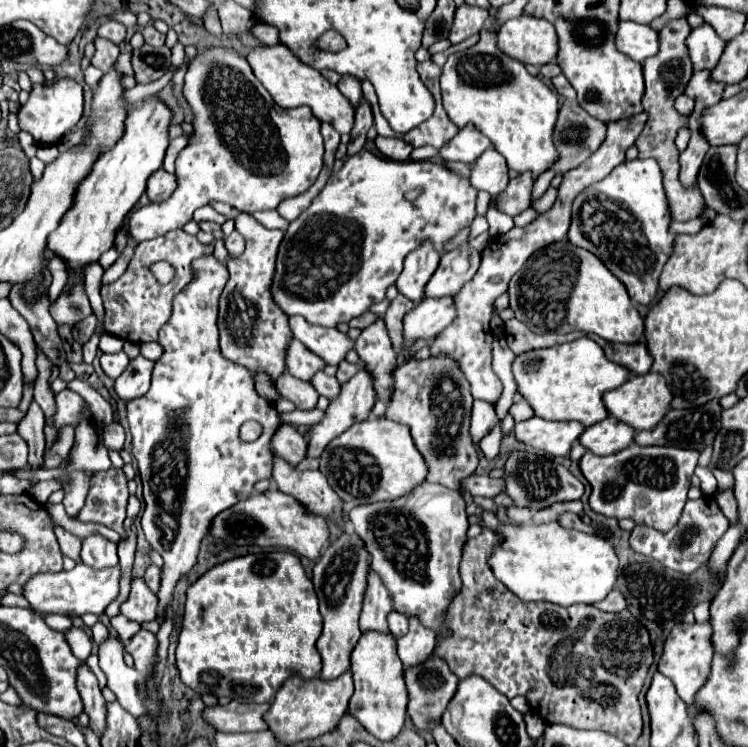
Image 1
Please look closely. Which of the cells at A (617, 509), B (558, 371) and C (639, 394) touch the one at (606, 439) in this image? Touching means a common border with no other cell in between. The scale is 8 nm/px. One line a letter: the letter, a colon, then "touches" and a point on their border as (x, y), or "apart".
A: touches (609, 454)
B: touches (597, 422)
C: touches (622, 421)

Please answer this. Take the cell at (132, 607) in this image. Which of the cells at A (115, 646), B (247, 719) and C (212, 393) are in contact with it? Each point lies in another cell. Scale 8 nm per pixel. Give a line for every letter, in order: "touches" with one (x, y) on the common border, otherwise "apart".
A: apart
B: apart
C: touches (158, 606)

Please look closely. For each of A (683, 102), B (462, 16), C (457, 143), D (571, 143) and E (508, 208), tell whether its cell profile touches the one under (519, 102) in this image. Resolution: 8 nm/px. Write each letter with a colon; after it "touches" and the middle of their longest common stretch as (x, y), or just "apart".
A: apart
B: touches (483, 25)
C: touches (479, 131)
D: touches (554, 144)
E: touches (529, 173)

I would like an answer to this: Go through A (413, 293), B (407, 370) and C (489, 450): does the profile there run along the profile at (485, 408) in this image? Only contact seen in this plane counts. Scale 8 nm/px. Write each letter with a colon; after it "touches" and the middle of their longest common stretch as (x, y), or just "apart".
A: apart
B: touches (469, 425)
C: touches (488, 432)

